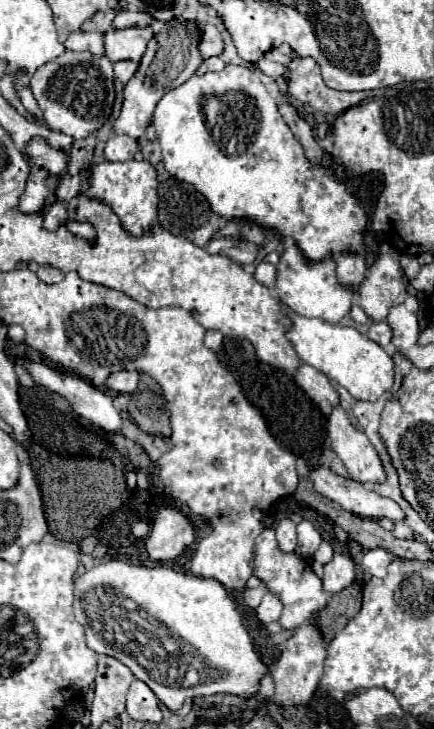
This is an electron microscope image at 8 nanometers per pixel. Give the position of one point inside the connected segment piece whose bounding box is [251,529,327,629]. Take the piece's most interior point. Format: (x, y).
(292, 579)

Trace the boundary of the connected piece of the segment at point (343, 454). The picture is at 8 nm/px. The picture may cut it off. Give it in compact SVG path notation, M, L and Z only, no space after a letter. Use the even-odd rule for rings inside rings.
M341 405L333 407L327 419L327 431L333 451L355 481L379 483L385 479L385 471L377 451L369 443L367 435L351 425L351 419Z

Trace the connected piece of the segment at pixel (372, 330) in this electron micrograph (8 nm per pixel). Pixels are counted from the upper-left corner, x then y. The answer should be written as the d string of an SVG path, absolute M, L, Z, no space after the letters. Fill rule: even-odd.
M381 321L381 323L373 323L371 327L369 327L369 339L371 341L375 341L375 343L379 343L381 347L389 347L389 343L391 343L391 327L385 323L385 321Z

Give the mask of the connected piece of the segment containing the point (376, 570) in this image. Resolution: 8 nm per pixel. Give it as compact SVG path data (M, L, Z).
M371 549L363 555L361 561L361 569L373 577L385 577L387 575L387 567L389 563L395 559L393 553L385 551L385 549Z

